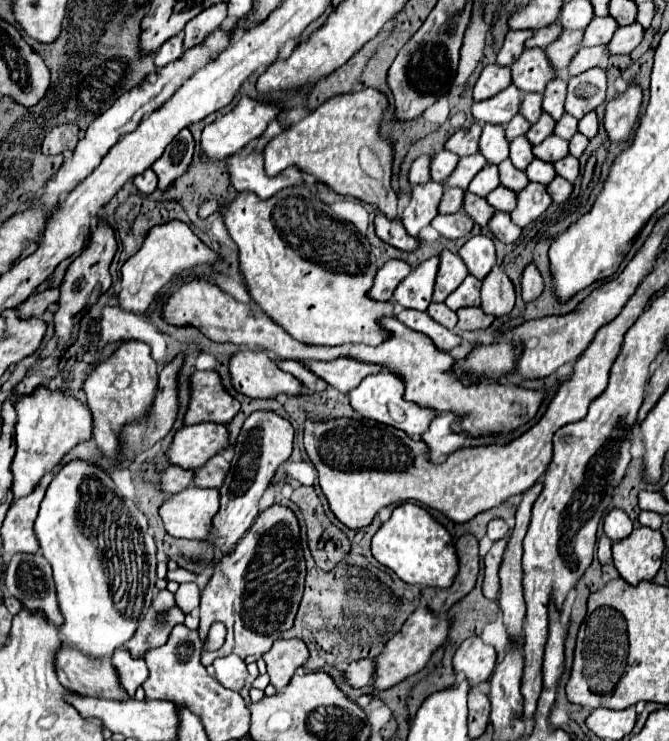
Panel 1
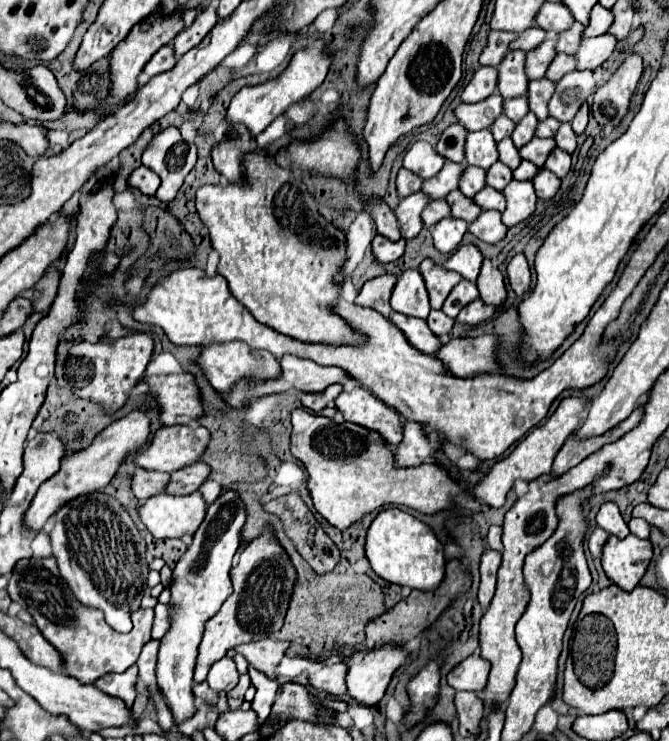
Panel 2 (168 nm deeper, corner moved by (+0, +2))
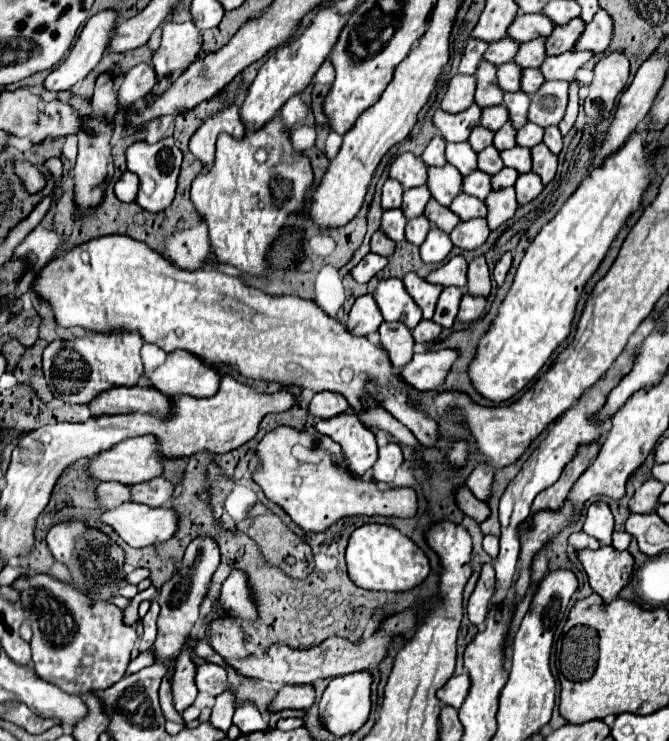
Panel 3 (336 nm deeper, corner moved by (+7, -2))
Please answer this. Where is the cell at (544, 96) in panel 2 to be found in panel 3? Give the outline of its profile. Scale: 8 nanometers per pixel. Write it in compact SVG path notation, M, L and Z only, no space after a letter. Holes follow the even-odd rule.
M522 90L518 92L508 92L504 94L504 106L508 108L508 118L512 120L514 128L522 128L528 120L526 120L526 112L528 112L528 104L530 104L530 96L526 96Z

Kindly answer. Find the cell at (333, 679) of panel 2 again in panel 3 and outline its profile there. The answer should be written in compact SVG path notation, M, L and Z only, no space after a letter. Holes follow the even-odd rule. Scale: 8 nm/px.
M282 686L276 698L270 702L270 712L290 710L304 710L314 702L314 688L312 686Z

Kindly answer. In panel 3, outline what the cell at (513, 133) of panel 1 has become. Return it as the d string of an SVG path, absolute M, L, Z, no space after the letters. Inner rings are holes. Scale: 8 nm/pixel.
M476 126L472 132L470 132L470 138L468 142L472 144L472 150L474 152L480 152L484 150L488 144L492 144L492 132L488 128L482 128L482 126Z

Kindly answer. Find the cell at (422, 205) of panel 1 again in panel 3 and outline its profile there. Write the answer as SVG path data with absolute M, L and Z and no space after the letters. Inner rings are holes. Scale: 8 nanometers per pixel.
M400 208L396 210L386 210L382 214L382 224L380 224L380 230L394 242L400 242L404 240L404 226L406 226L406 218L402 214Z

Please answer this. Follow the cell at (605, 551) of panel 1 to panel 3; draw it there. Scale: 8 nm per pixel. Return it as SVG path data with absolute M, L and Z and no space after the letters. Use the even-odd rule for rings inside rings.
M582 530L579 532L572 533L569 536L568 543L572 548L575 549L575 551L582 550L584 548L596 550L600 547L600 543L598 540L596 540L596 538L594 540L593 537L591 540L590 537L586 537L586 536L590 536L590 535L586 534Z

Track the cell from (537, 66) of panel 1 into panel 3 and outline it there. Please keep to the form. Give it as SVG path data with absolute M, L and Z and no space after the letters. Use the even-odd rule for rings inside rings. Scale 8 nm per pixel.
M480 62L480 68L476 70L476 96L474 102L480 104L480 108L502 104L504 92L496 84L496 66L488 62Z

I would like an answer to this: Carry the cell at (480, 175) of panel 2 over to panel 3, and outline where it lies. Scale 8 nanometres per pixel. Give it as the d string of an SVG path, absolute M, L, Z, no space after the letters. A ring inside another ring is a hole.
M450 164L442 168L428 168L428 182L426 182L430 196L440 202L442 206L450 206L456 194L460 194L462 186L462 176L452 168Z

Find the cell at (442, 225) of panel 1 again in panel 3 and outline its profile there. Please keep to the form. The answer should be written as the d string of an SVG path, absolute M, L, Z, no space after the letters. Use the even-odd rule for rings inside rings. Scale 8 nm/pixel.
M432 226L424 244L420 246L420 256L426 264L438 264L448 256L450 250L452 250L450 236L446 232L440 232L440 228Z

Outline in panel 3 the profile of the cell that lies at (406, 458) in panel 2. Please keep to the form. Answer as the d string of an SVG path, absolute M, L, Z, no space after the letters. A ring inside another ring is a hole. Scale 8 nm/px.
M386 444L378 450L378 460L372 466L372 478L374 482L382 484L392 484L394 482L394 472L402 466L402 450L398 444Z

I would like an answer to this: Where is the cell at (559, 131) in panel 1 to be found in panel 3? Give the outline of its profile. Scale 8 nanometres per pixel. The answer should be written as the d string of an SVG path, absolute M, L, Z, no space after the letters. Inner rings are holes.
M532 122L524 124L524 128L518 130L516 134L516 144L518 146L524 146L524 148L532 148L536 144L542 142L542 136L544 136L544 130Z

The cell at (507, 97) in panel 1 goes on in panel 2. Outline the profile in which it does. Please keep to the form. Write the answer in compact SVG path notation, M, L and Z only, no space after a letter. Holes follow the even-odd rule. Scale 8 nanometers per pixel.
M499 92L491 94L481 102L475 104L463 102L455 108L455 116L469 132L489 128L501 114L503 114L503 96L499 96Z

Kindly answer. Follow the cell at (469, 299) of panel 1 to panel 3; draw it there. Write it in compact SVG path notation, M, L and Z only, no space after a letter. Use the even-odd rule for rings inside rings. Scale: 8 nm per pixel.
M450 286L450 288L444 288L440 298L438 298L438 304L436 304L436 312L434 312L434 322L440 324L442 328L450 328L454 324L454 318L456 318L456 312L458 312L458 304L460 304L460 296L464 292L456 286Z

